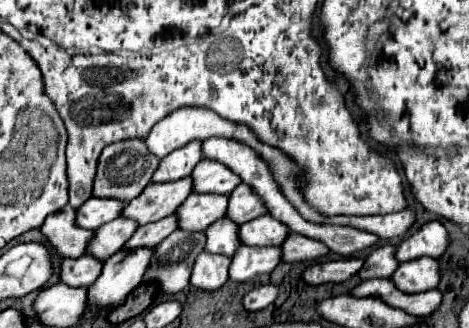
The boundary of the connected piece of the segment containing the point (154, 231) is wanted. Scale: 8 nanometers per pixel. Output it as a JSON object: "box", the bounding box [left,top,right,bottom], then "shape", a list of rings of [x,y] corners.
{"box":[125,214,177,248],"shape":[[[173,214],[159,220],[159,222],[139,226],[137,232],[129,238],[129,244],[125,244],[125,248],[155,248],[175,228],[177,228],[177,218]]]}

